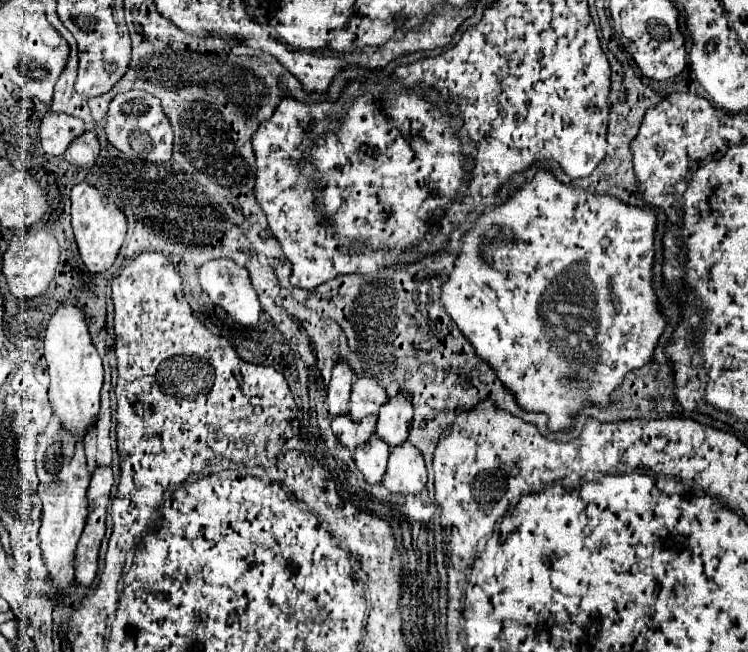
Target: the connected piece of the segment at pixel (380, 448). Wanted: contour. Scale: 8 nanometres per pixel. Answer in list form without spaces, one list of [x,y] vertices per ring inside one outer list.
[[[373,434],[373,438],[365,446],[359,446],[355,450],[353,458],[355,458],[355,464],[357,464],[359,472],[365,476],[365,480],[369,484],[379,484],[383,480],[385,470],[387,470],[389,446],[385,446],[385,442],[381,442]]]

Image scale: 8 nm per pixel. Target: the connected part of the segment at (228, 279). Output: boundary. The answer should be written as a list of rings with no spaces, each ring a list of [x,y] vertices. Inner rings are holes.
[[[225,258],[211,260],[211,262],[207,262],[207,264],[203,264],[199,268],[199,284],[201,284],[203,292],[211,298],[211,302],[221,306],[237,324],[241,324],[245,328],[257,326],[261,306],[259,306],[257,294],[255,294],[255,290],[251,286],[251,280],[249,280],[249,274],[247,274],[245,268],[237,266],[231,260],[225,260]]]

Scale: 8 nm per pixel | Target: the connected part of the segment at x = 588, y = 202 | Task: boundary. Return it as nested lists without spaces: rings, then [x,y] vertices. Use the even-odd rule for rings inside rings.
[[[540,169],[533,182],[525,184],[519,192],[511,194],[513,198],[495,210],[485,210],[485,214],[477,220],[475,228],[465,234],[461,254],[455,260],[455,268],[443,286],[443,306],[453,318],[453,322],[459,326],[459,330],[465,334],[465,338],[475,346],[477,354],[481,358],[487,358],[487,362],[497,370],[497,376],[501,382],[515,394],[519,406],[529,412],[545,412],[549,414],[549,430],[567,430],[571,426],[571,416],[579,412],[579,408],[585,402],[601,404],[605,406],[609,402],[609,394],[621,384],[623,376],[643,366],[651,356],[653,348],[657,344],[657,338],[661,336],[665,328],[665,318],[657,310],[657,296],[651,286],[651,266],[653,266],[653,232],[655,232],[655,214],[649,210],[633,208],[627,204],[621,204],[617,198],[609,196],[593,196],[585,194],[583,190],[573,190],[565,184],[561,184],[550,170]],[[493,238],[505,238],[505,258],[489,258],[485,254],[485,246],[493,242]]]

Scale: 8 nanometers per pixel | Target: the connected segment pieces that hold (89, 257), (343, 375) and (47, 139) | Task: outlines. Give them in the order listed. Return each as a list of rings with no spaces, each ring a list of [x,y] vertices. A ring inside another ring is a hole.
[[[81,182],[71,190],[71,224],[75,232],[75,242],[79,246],[79,256],[87,266],[87,270],[105,272],[107,268],[111,268],[125,240],[125,232],[127,232],[125,214],[95,186]]]
[[[341,360],[333,368],[333,378],[327,388],[327,404],[331,418],[335,416],[347,416],[349,414],[349,394],[353,384],[353,372],[349,370],[347,362]]]
[[[47,112],[41,120],[41,144],[43,150],[51,156],[61,156],[69,144],[85,132],[83,120],[67,116],[67,114],[57,114],[57,112]]]

